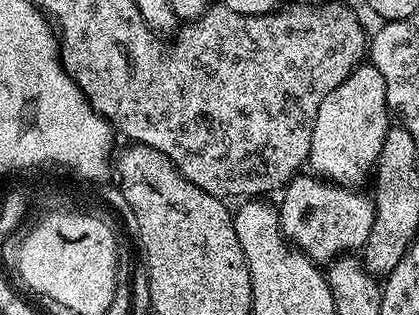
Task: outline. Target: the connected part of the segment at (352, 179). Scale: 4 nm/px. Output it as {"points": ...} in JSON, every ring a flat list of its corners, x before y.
{"points":[[361,62,346,77,346,81,342,81,342,85,338,85,338,89,334,89,334,93,330,93,322,105,318,105,307,166,319,178,337,183,339,187,359,188,360,182,373,174,389,126,386,81,382,81,382,73,378,73,371,62]]}

